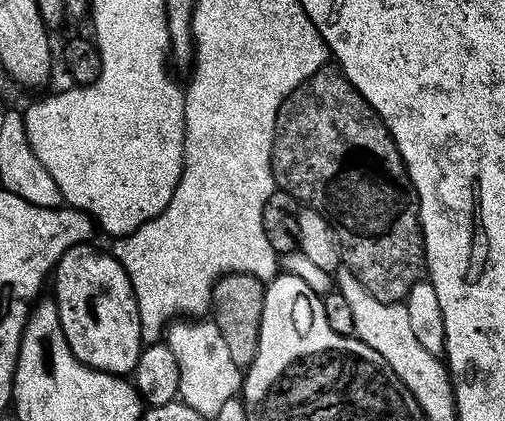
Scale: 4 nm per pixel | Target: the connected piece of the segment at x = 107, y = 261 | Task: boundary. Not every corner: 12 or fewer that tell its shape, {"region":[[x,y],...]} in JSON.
{"region":[[77,243],[52,272],[84,365],[129,376],[144,344],[128,273]]}

